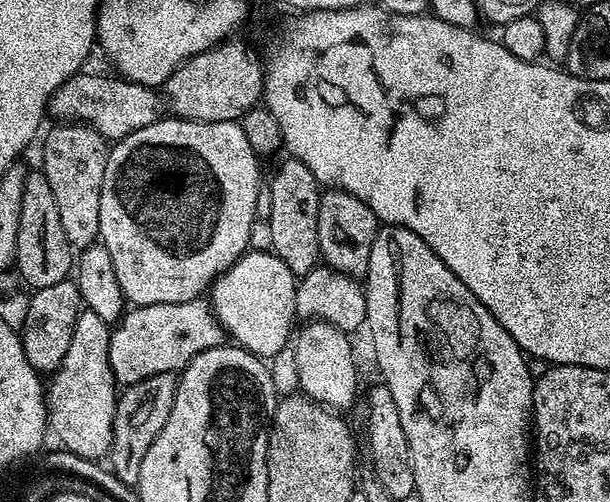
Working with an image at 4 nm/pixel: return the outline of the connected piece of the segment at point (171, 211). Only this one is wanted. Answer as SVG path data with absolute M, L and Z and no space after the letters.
M160 116L147 127L138 128L110 147L105 164L105 180L101 180L98 241L107 249L109 256L113 256L113 272L117 272L117 284L121 284L124 299L132 307L181 304L206 295L215 279L221 277L242 254L248 253L252 245L251 229L255 226L255 209L259 206L259 162L260 155L249 148L249 139L239 122L194 122L188 118Z

